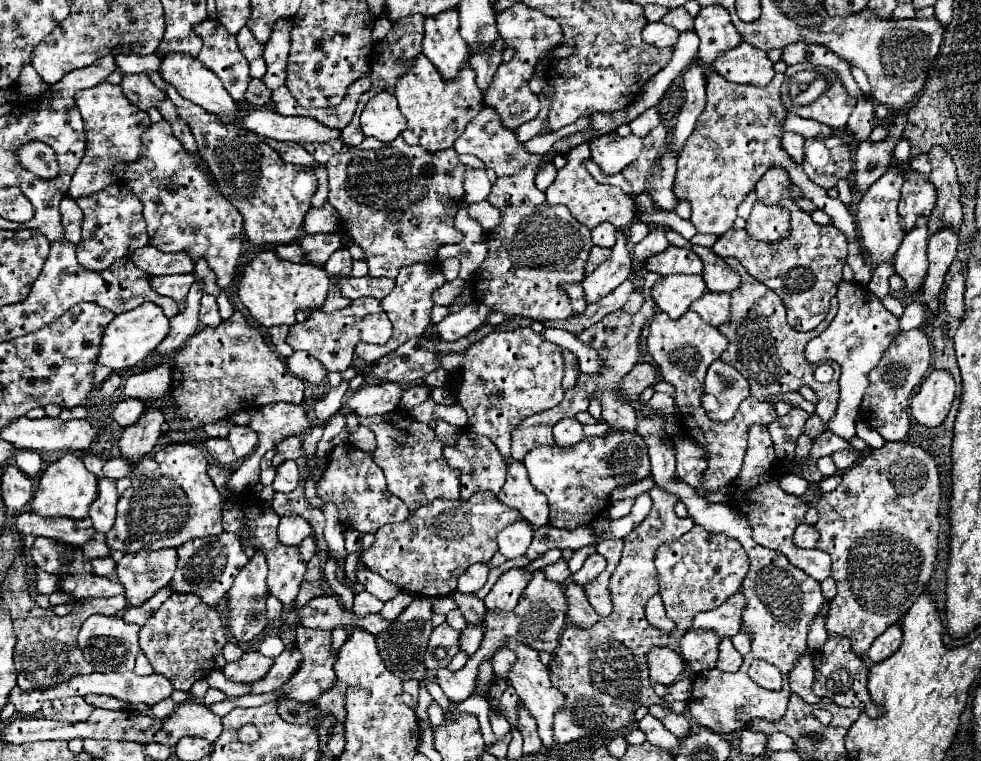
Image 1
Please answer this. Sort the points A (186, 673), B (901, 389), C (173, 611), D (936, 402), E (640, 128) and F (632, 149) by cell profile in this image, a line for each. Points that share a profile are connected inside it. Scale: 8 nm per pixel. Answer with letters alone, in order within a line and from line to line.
A C
B
D
E
F

